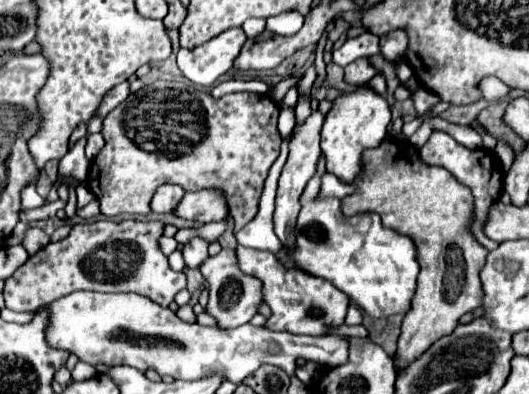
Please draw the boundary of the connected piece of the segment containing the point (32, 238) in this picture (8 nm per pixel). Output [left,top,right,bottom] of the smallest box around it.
[22,228,50,254]

